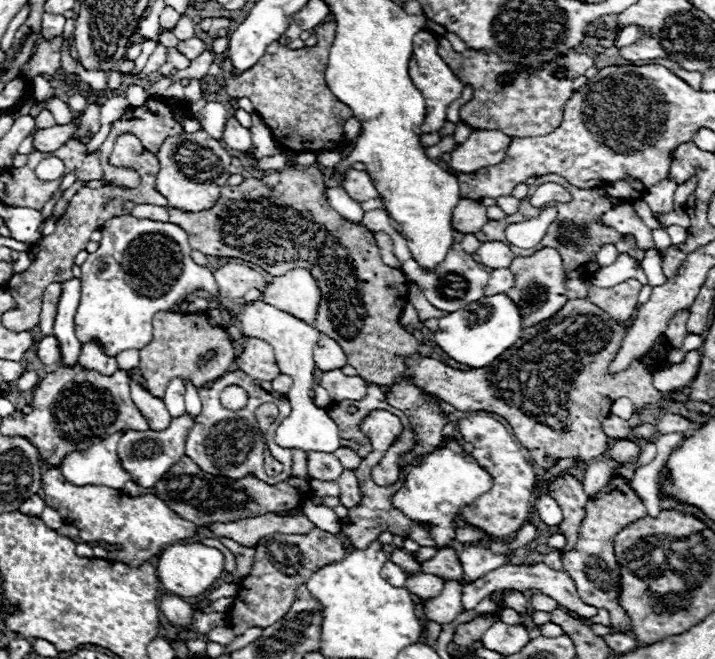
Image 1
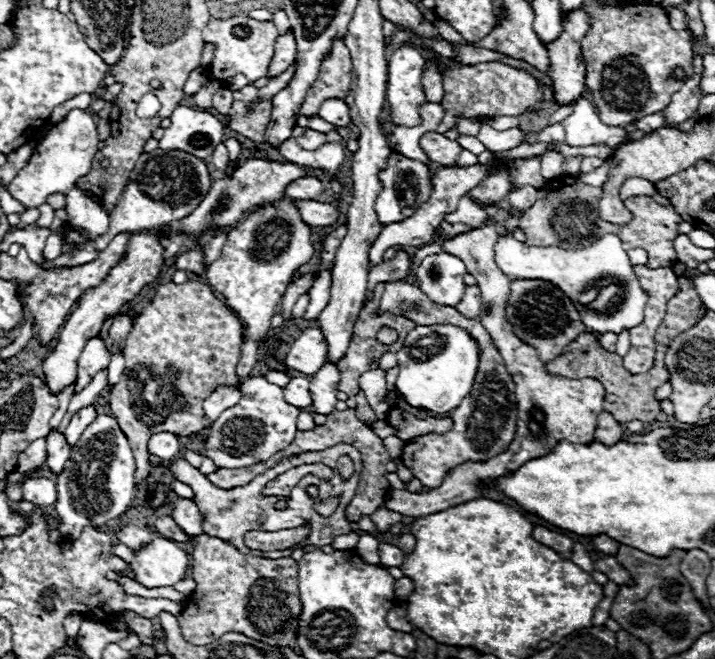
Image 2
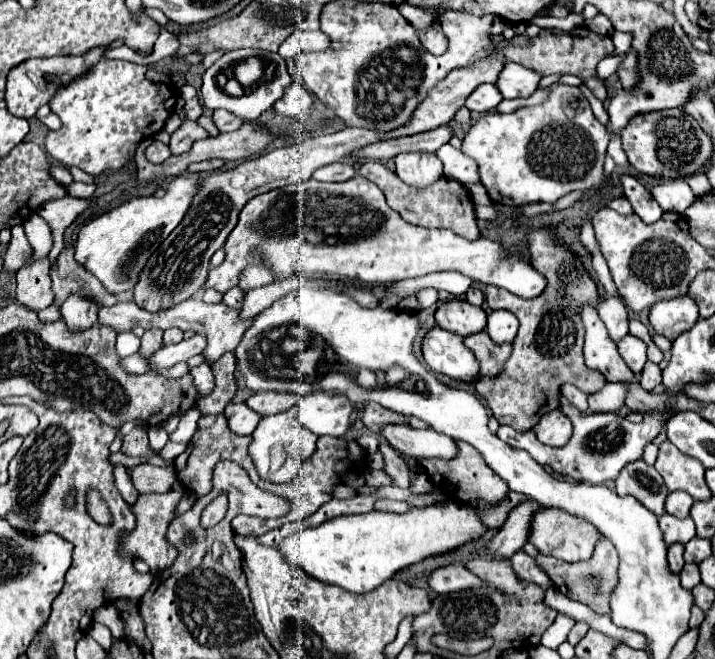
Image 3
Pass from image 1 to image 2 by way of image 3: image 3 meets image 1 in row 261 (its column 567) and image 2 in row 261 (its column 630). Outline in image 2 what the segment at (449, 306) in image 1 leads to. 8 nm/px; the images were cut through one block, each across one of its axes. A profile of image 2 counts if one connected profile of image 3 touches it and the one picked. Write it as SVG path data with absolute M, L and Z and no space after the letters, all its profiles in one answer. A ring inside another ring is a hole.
M440 252L422 260L416 274L416 284L432 302L456 306L466 288L462 282L464 274L466 266L460 258Z

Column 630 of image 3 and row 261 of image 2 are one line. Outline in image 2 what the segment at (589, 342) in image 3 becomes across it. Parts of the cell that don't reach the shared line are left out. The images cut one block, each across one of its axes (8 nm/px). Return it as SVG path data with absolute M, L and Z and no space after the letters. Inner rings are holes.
M470 166L470 168L442 168L440 172L436 172L432 176L432 194L430 198L414 212L414 216L402 220L402 222L396 222L396 224L388 224L382 228L380 236L376 238L376 242L372 244L370 248L370 266L374 264L380 264L382 260L382 254L386 252L386 248L390 246L424 246L428 244L432 238L434 238L434 232L436 228L440 226L440 222L444 220L446 214L454 212L460 198L470 192L480 180L484 180L484 176L490 172L488 166Z

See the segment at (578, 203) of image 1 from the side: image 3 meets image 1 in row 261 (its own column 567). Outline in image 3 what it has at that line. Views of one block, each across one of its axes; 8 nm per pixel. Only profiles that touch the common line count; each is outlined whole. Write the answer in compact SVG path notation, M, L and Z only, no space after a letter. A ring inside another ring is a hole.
M604 536L598 538L596 548L592 552L592 558L586 560L586 562L568 564L568 562L562 562L562 560L556 560L556 558L544 556L544 554L538 554L534 560L550 576L554 588L558 588L562 592L562 586L564 586L564 592L566 592L568 598L590 606L598 614L608 614L610 612L610 604L608 604L610 592L618 584L618 554L616 554L614 544L608 538L604 538Z

